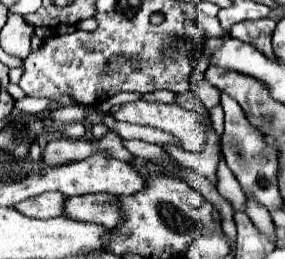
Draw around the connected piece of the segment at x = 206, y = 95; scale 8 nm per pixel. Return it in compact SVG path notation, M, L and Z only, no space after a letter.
M189 80L189 90L193 90L193 92L197 94L199 102L201 102L207 110L211 110L211 108L215 108L215 106L219 104L219 90L217 90L215 86L211 86L207 80L201 80L201 82Z

